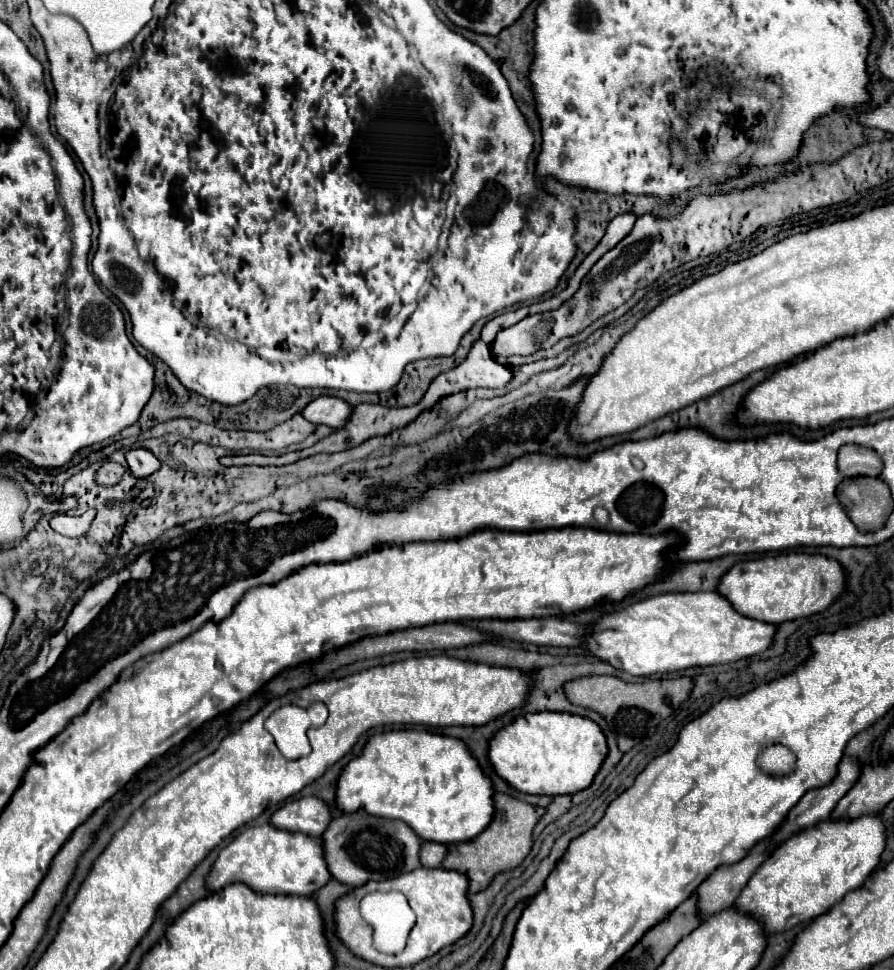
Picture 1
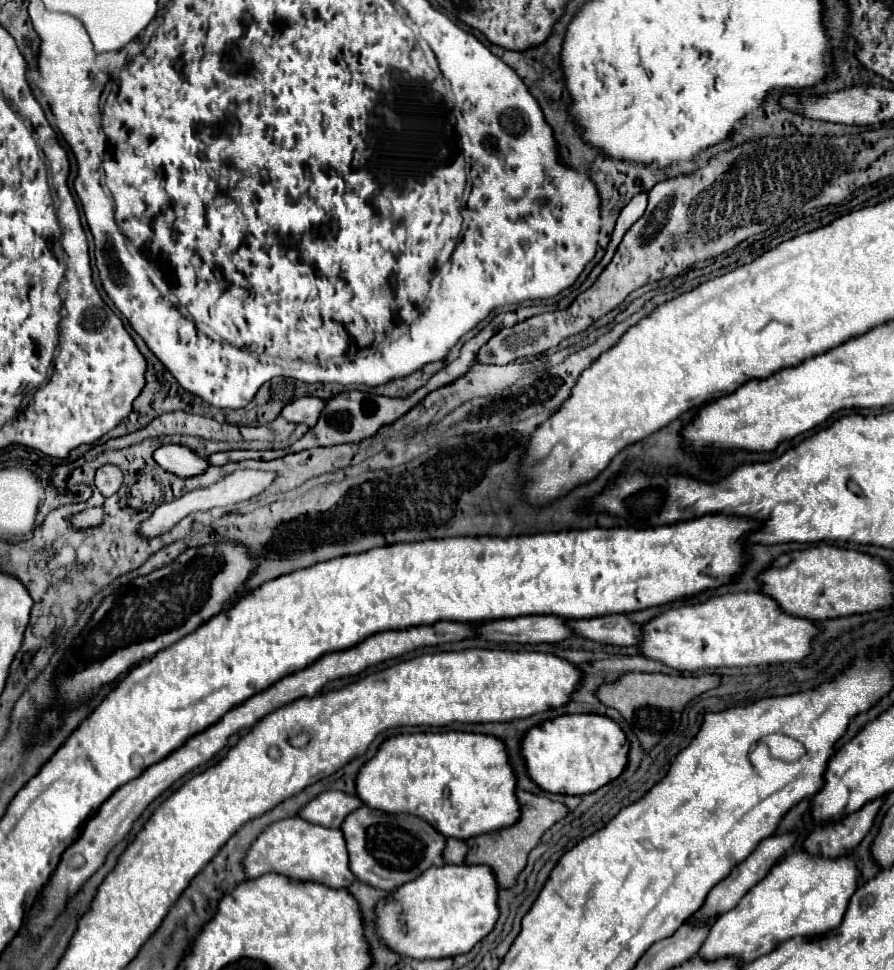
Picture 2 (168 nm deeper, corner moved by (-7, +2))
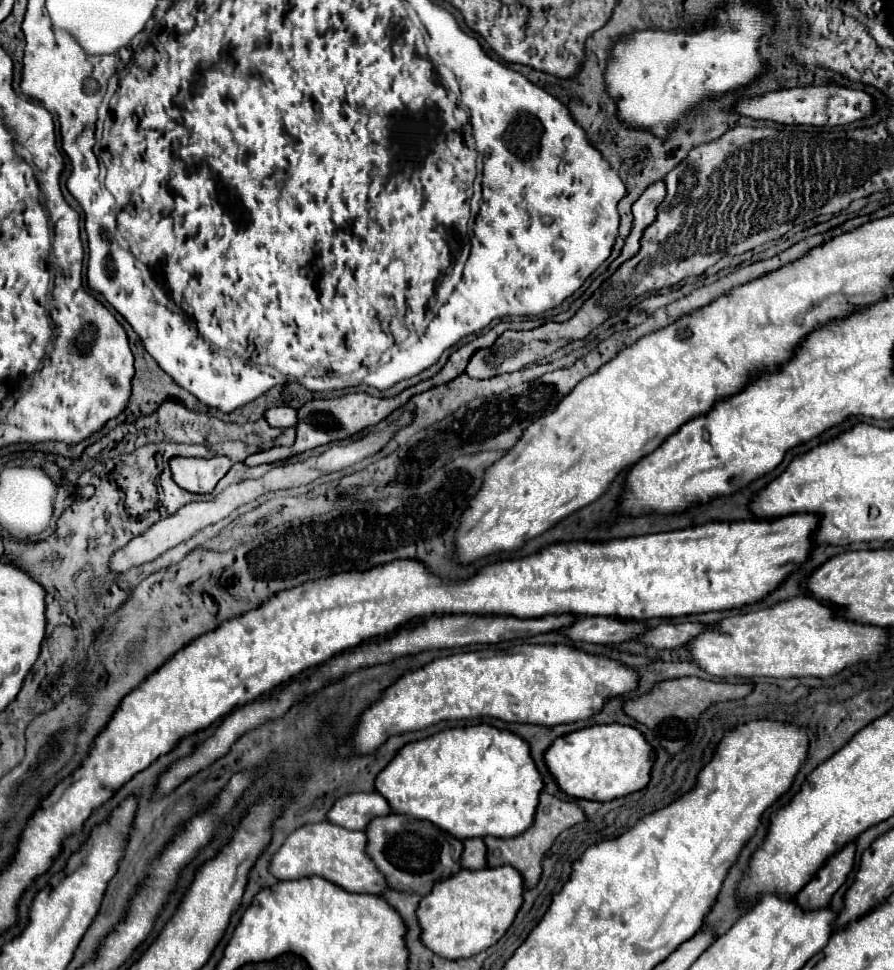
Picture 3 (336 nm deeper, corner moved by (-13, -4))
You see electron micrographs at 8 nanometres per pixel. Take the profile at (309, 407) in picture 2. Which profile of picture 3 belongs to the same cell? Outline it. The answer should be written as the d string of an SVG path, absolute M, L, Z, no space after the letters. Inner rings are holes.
M271 407L265 411L265 421L271 427L293 427L295 425L295 409L293 407Z

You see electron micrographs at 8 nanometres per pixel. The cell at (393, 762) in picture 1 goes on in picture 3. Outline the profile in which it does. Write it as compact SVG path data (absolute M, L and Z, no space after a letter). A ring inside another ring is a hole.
M481 723L445 729L427 739L407 743L379 773L375 787L389 801L395 813L409 813L411 817L433 821L433 825L453 833L455 837L515 837L533 825L543 777L533 763L529 743L525 739L511 731L499 731L493 725Z

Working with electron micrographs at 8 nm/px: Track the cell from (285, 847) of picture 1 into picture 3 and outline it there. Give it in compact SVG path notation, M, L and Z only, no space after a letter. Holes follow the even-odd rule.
M329 821L303 825L301 829L293 831L285 839L283 847L275 853L271 863L271 873L281 881L319 875L353 893L383 895L385 891L391 891L391 887L383 877L383 873L375 867L365 847L367 847L365 831L349 831Z

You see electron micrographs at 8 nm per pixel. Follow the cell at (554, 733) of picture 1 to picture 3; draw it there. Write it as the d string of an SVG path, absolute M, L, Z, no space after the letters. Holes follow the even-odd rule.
M613 723L585 727L559 737L547 749L545 761L567 795L591 801L611 801L647 787L651 781L655 751L639 729Z

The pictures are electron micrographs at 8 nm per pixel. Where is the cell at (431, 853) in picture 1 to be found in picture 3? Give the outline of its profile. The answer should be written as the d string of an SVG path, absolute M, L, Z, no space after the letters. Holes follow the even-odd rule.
M465 839L463 841L465 851L463 851L463 867L465 869L485 869L487 867L487 847L483 839Z

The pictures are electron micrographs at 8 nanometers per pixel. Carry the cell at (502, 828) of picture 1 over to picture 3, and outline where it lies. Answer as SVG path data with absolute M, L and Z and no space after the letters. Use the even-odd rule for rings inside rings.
M543 793L539 807L537 807L537 815L535 815L535 823L521 835L511 837L511 839L499 839L499 837L485 837L487 843L487 859L489 859L489 867L497 867L497 865L513 865L515 869L521 869L521 875L525 877L525 889L533 889L539 879L541 879L541 861L543 855L551 849L553 841L559 837L561 831L573 827L575 823L585 821L585 813L579 805L571 803L571 801L561 801L549 793Z

